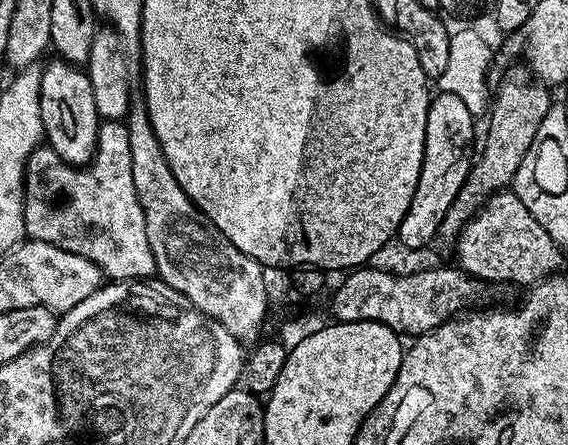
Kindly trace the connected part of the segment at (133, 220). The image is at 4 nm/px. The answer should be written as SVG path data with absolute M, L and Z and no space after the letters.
M103 121L99 126L99 138L95 155L88 165L76 167L65 163L61 155L57 155L49 147L34 149L27 160L27 172L23 174L23 231L32 241L49 243L53 247L61 247L65 251L73 251L73 255L81 255L89 259L101 270L104 278L111 281L137 281L140 279L151 279L156 276L155 260L153 251L149 247L149 235L145 235L145 215L141 203L137 199L137 187L133 187L133 154L129 152L129 131L123 121Z

